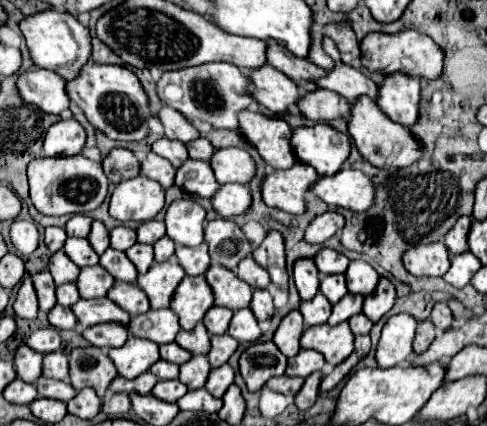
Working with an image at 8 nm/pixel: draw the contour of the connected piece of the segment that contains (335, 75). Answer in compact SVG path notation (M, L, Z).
M324 36L322 40L322 48L324 52L328 52L328 56L334 60L334 68L326 72L324 78L316 80L316 86L318 88L326 88L326 90L332 90L340 96L344 96L348 102L354 102L358 96L370 96L372 100L376 98L376 90L378 86L368 78L364 76L360 70L344 64L340 60L340 54L334 46L334 42L330 38Z

